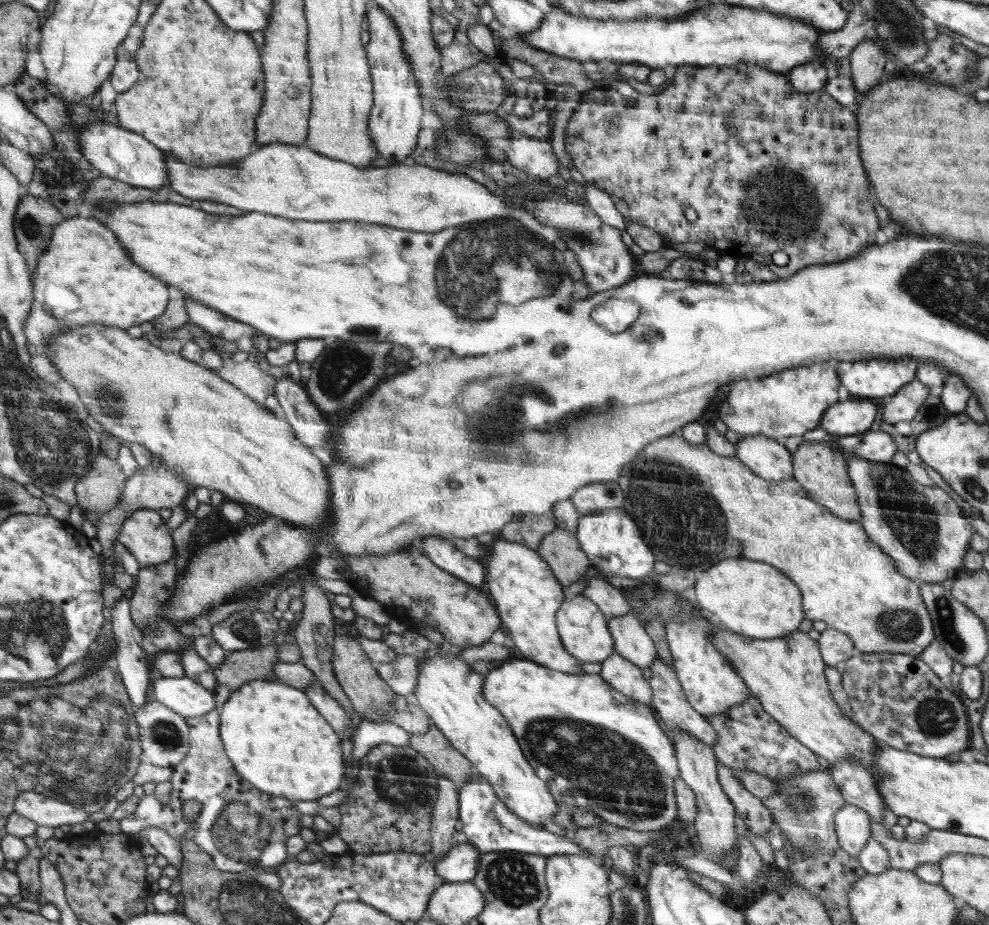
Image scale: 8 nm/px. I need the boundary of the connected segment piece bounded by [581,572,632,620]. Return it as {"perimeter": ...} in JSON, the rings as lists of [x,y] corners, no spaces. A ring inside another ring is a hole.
{"perimeter":[[[598,572],[590,577],[585,587],[581,595],[595,601],[608,620],[612,617],[624,616],[632,611],[621,590],[609,583],[602,573]]]}

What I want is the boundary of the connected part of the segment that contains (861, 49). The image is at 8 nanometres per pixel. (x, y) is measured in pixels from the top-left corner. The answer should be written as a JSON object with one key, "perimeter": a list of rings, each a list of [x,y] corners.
{"perimeter":[[[866,38],[858,44],[849,54],[847,61],[851,68],[850,77],[860,94],[865,94],[882,82],[880,74],[886,64],[886,56],[870,39]]]}

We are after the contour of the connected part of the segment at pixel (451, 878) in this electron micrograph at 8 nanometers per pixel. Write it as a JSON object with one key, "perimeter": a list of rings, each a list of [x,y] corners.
{"perimeter":[[[455,843],[446,855],[434,864],[438,878],[446,883],[472,881],[478,871],[478,853],[467,843]]]}

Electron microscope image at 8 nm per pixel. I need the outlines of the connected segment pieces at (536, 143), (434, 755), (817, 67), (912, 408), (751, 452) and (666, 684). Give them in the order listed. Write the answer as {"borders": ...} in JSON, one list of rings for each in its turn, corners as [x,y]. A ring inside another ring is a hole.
{"borders":[[[[529,136],[510,137],[510,146],[505,148],[507,161],[532,176],[550,178],[558,172],[558,164],[552,146],[546,139]]],[[[434,724],[423,733],[410,733],[408,745],[432,763],[440,775],[446,776],[458,787],[466,784],[474,773],[472,763],[460,754]]],[[[818,59],[811,60],[810,63],[804,63],[803,66],[790,70],[787,78],[791,81],[792,88],[799,93],[816,92],[824,88],[830,79],[827,67]]],[[[918,380],[896,391],[883,402],[883,418],[892,424],[900,421],[910,421],[915,418],[919,408],[926,402],[930,388]]],[[[756,435],[740,438],[735,445],[735,457],[766,480],[781,481],[792,478],[790,452],[773,438]]],[[[662,659],[655,660],[654,664],[650,666],[651,678],[647,681],[651,685],[652,691],[652,707],[660,716],[665,726],[670,731],[682,731],[692,736],[695,736],[702,743],[710,745],[711,747],[718,742],[718,731],[714,729],[713,725],[704,717],[702,713],[696,712],[691,707],[690,701],[683,692],[683,687],[678,679],[678,674],[673,667],[669,667]]]]}

